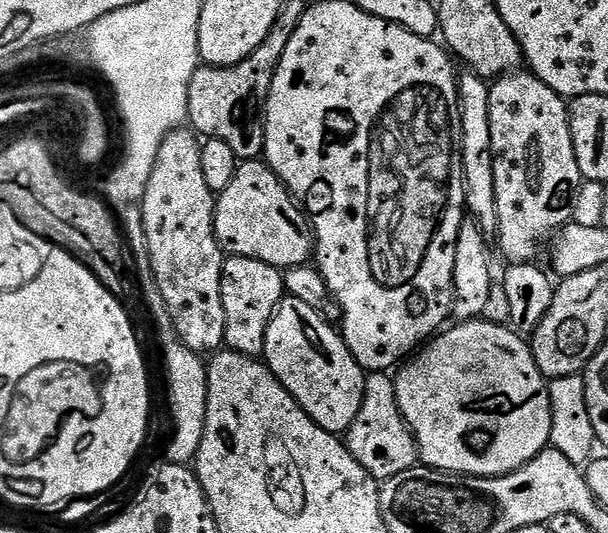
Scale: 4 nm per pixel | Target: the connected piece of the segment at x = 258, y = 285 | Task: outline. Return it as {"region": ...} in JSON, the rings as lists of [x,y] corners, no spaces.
{"region":[[[228,257],[222,267],[220,290],[226,315],[224,345],[231,352],[240,353],[243,357],[259,358],[264,351],[266,327],[270,323],[272,312],[286,296],[284,273],[258,259]]]}

